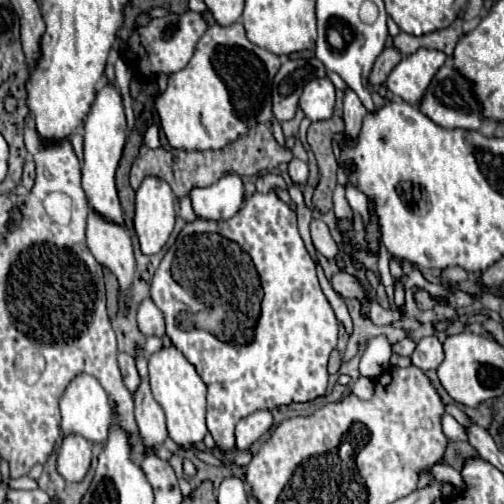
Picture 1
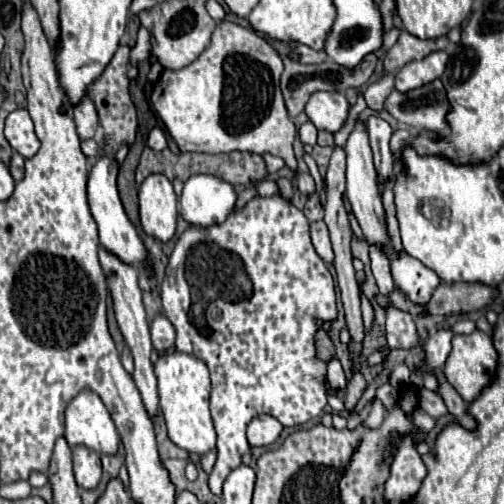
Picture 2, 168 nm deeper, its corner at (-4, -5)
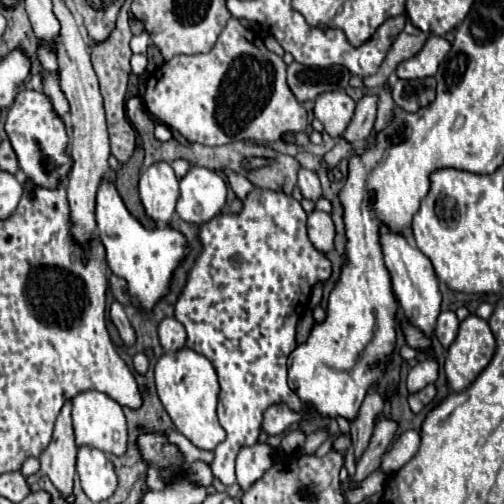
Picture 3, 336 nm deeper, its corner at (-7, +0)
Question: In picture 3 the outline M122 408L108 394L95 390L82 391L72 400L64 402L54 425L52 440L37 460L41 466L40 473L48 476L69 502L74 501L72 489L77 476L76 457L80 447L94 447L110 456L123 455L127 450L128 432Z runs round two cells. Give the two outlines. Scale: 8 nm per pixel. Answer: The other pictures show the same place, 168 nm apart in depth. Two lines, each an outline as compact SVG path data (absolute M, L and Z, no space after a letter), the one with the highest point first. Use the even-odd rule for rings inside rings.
M88 390L72 399L71 417L77 447L94 447L110 456L120 456L127 450L128 432L123 407L108 394Z
M72 400L64 402L54 425L52 440L37 457L40 473L48 476L69 502L74 501L72 489L74 477L77 476L76 457L79 449L75 442L71 410Z

